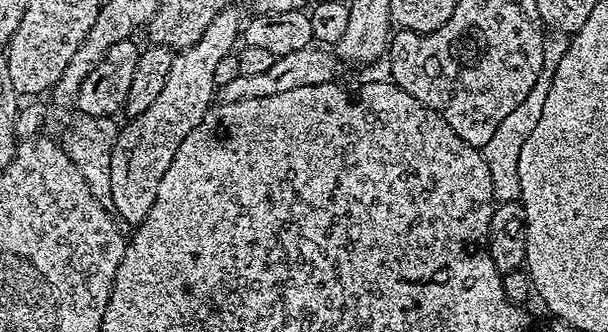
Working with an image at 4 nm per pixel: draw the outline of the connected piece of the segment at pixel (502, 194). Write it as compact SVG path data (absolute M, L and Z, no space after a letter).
M550 31L544 41L544 69L540 69L540 77L536 85L532 87L532 93L524 97L524 101L500 121L496 133L492 133L488 145L484 145L480 150L484 161L488 161L488 173L492 176L492 193L495 204L516 203L522 198L520 193L520 152L524 150L524 145L528 137L532 137L532 132L536 130L536 125L540 121L540 113L544 109L544 100L548 98L548 89L552 89L552 81L556 73L556 65L560 65L560 57L570 47L571 36L563 31Z

